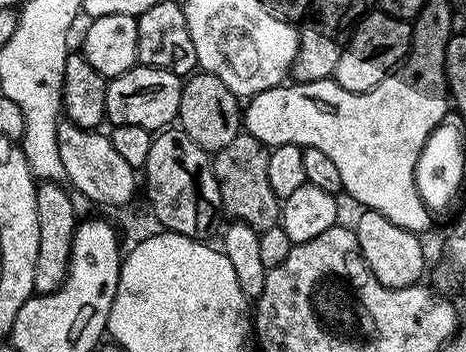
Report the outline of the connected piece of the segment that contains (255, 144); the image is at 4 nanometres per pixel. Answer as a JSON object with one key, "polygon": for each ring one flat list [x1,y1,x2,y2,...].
{"polygon":[[241,134,229,142,220,152,214,153,213,163,219,176,219,187,223,189,226,211,235,212,234,219,240,224,248,224,254,232,264,232,279,224,281,201,269,186,268,145,257,138]]}

